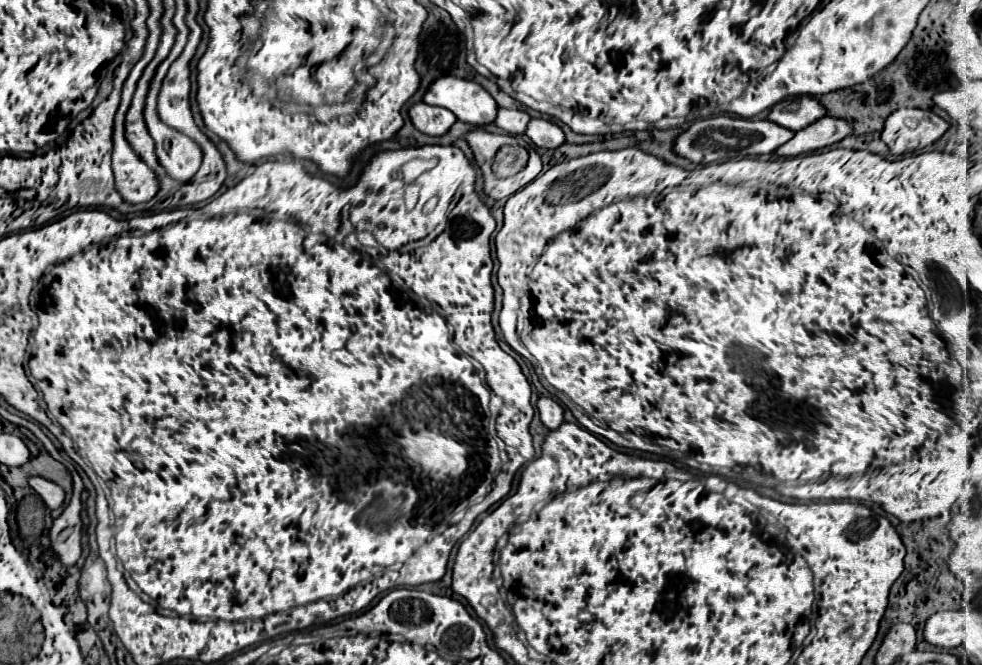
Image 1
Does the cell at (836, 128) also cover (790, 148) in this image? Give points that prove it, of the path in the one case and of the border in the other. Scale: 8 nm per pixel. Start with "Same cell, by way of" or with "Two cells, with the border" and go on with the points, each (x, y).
Same cell, by way of (814, 136)

